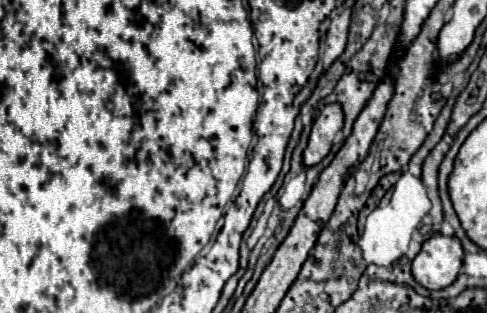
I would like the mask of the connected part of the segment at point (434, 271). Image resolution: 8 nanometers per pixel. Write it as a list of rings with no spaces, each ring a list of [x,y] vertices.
[[[437,234],[429,238],[413,260],[413,276],[427,290],[451,286],[463,268],[463,248],[457,238]]]

